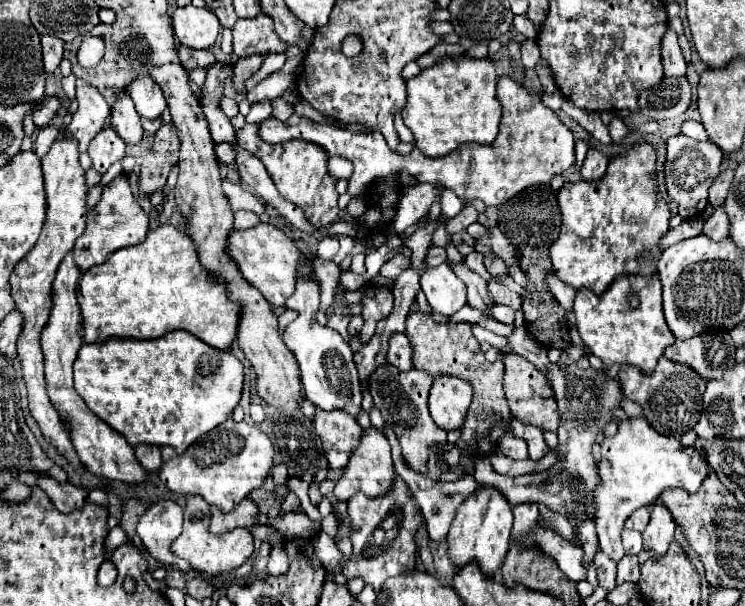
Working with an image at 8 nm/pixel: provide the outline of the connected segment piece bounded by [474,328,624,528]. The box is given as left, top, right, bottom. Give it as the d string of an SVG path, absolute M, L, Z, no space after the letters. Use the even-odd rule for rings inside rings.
M516 328L516 332L510 336L510 348L536 364L538 370L542 370L554 388L554 396L558 402L558 412L560 412L560 428L558 428L558 462L550 468L554 470L554 476L550 470L544 470L540 474L524 474L524 476L502 476L498 474L488 456L478 456L474 460L474 478L480 486L496 486L510 504L520 504L520 502L542 502L550 510L560 512L572 528L578 528L584 520L596 520L592 516L592 488L600 484L600 476L596 472L596 460L592 456L592 446L596 444L598 434L602 428L614 420L614 410L622 408L622 388L618 378L608 376L608 370L594 370L586 368L580 370L576 364L566 366L564 370L558 364L550 364L546 350L542 344L538 344L536 338L530 338L530 334L522 328ZM570 470L570 474L566 474Z

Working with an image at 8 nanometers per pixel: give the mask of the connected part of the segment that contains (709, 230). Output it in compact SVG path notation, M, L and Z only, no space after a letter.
M718 206L708 218L706 218L706 224L704 224L704 232L708 238L712 240L722 240L728 236L728 216L724 212L724 206Z

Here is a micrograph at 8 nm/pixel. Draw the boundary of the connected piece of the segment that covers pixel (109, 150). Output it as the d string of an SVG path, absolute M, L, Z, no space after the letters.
M112 126L102 128L96 138L92 140L92 144L88 146L88 154L92 158L92 166L104 174L110 164L114 164L116 160L124 158L124 140L120 140L120 136L116 136L116 130Z

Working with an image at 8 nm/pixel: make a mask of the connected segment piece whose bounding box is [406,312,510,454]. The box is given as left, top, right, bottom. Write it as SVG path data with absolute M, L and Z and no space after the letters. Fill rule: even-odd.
M410 312L406 318L406 336L414 350L414 368L426 370L432 376L458 376L472 384L474 398L464 418L464 430L462 440L458 442L458 448L470 448L476 452L486 452L482 448L494 448L498 434L504 434L510 430L510 408L504 396L502 378L504 378L504 364L496 360L494 364L484 358L484 352L480 350L480 344L472 336L472 330L466 322L458 324L456 328L450 326L438 326L432 316L422 312ZM492 438L492 440L482 440Z

